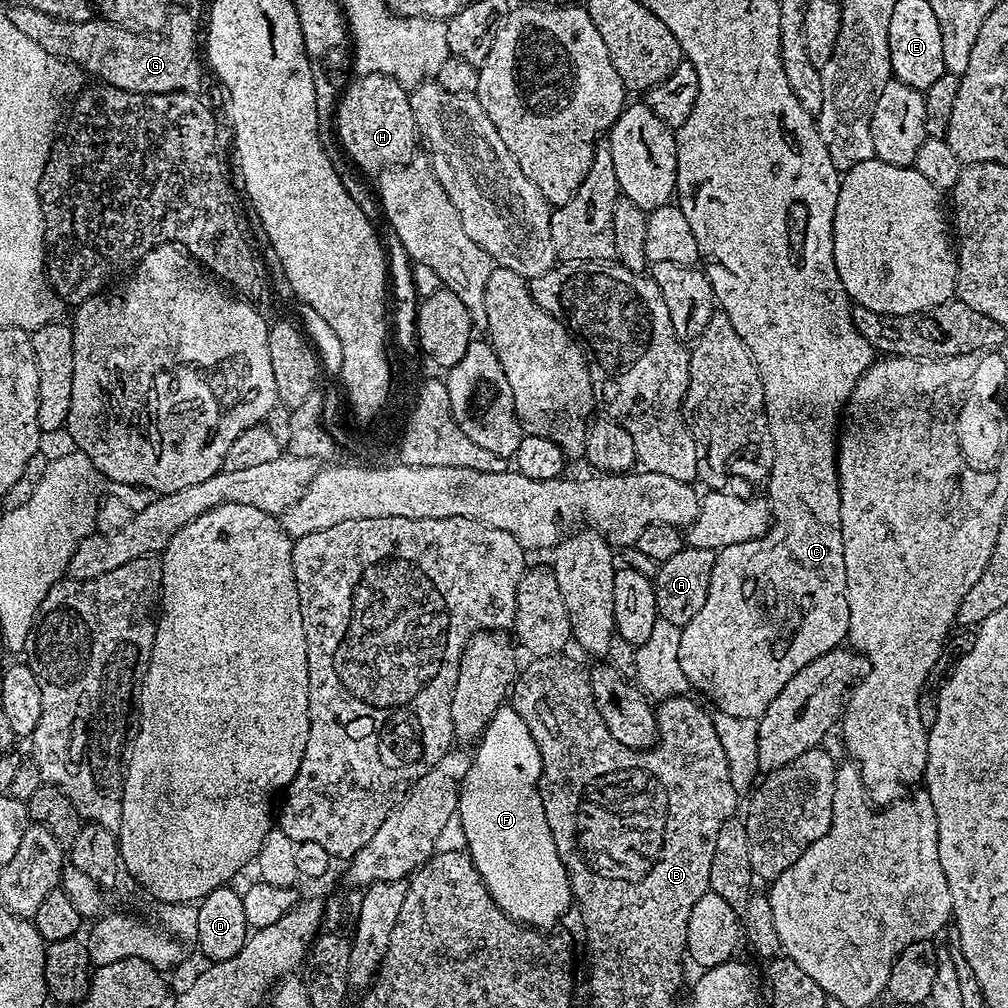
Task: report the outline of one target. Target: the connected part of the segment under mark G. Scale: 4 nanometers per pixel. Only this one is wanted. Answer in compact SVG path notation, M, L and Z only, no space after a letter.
M20 2L16 4L13 8L9 7L7 9L8 17L10 22L14 26L18 26L18 30L22 30L22 34L26 38L30 38L30 42L34 42L38 46L42 46L42 50L46 50L46 54L54 54L60 60L67 60L69 64L75 66L81 73L96 76L97 81L109 84L115 88L121 88L122 90L130 90L131 92L190 92L195 93L197 91L196 87L200 84L200 64L202 68L202 60L196 57L196 24L192 21L192 16L188 12L176 12L173 11L169 15L166 21L166 33L168 32L168 40L156 40L160 38L153 38L148 34L141 34L139 32L131 32L130 30L122 30L117 26L117 24L111 24L109 20L103 18L93 18L87 20L86 22L70 22L69 20L55 20L50 18L50 14L42 14L42 10L34 10L31 8L27 2Z

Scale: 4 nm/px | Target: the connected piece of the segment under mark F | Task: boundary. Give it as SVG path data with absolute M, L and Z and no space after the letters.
M502 706L488 719L484 734L475 748L476 752L471 753L470 770L460 785L458 815L462 818L462 830L466 830L466 851L472 857L486 890L511 920L533 930L555 929L552 927L567 914L568 907L573 907L574 901L566 866L562 866L562 858L558 858L558 846L554 846L554 838L550 834L540 801L542 758L538 754L530 726L522 722L522 714L518 714L511 706Z

